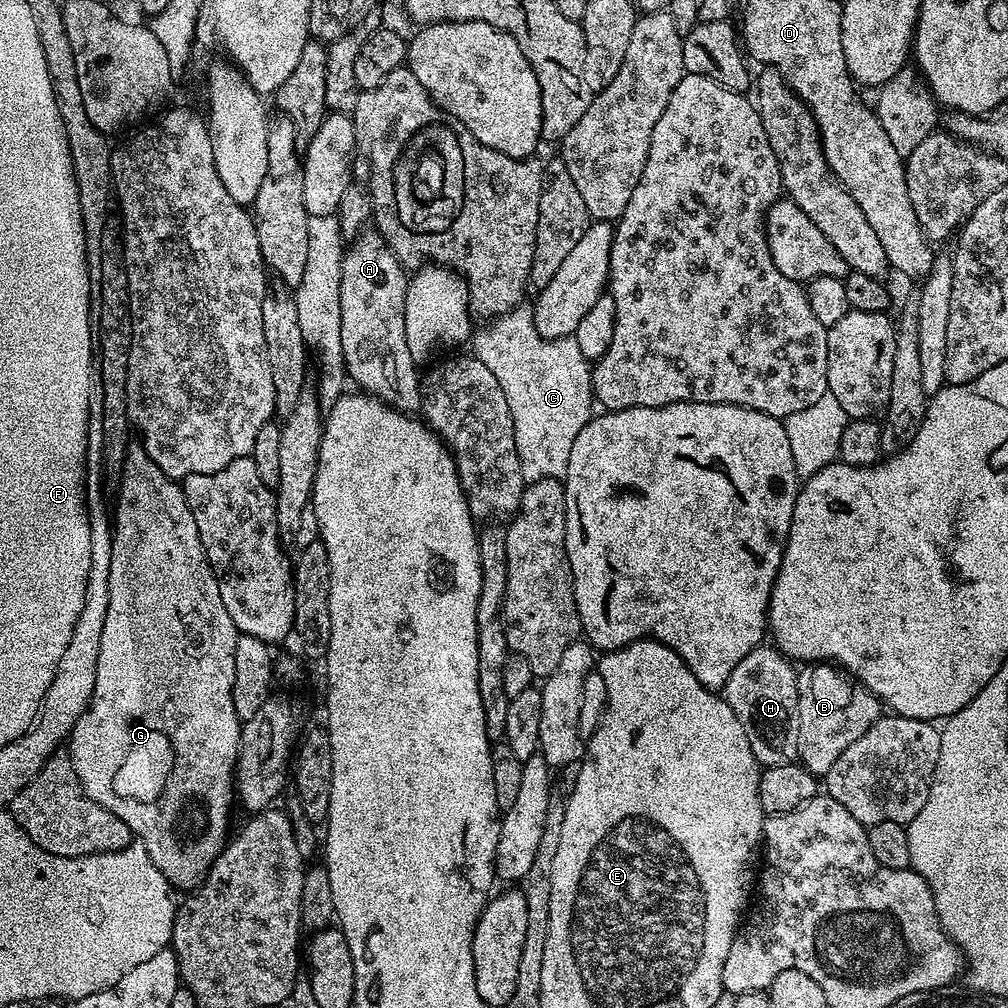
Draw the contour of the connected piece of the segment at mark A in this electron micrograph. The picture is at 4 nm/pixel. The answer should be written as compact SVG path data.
M375 230L361 231L349 244L343 249L341 258L341 340L345 370L351 383L356 383L353 385L357 389L363 390L369 396L375 396L383 404L397 408L399 412L415 413L422 404L422 376L419 371L416 373L418 364L410 356L406 344L406 292L409 273Z

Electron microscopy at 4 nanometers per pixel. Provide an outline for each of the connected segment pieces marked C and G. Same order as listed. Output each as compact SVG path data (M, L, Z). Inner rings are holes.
M517 306L506 314L495 317L485 328L477 327L470 340L471 351L498 378L502 394L506 394L506 406L510 406L510 418L514 422L514 442L518 450L518 462L522 466L525 481L560 480L570 466L570 449L574 438L594 415L592 395L592 364L582 354L575 335L547 340L538 334L534 326L531 307Z
M133 442L125 450L124 465L120 468L120 497L116 500L116 512L114 508L112 549L110 550L110 606L106 606L106 623L102 626L102 646L98 646L98 674L94 678L94 694L90 698L87 710L81 714L78 722L72 728L72 735L66 741L66 751L70 762L74 766L74 774L78 774L78 782L82 786L84 793L94 802L98 802L98 806L110 810L110 814L118 814L118 818L122 818L122 822L126 822L126 826L130 826L133 837L139 844L146 846L146 854L150 854L154 866L158 866L158 870L162 870L162 874L166 874L166 878L172 884L173 889L176 890L180 890L180 888L184 888L183 890L195 889L200 881L207 876L209 868L212 867L216 860L216 855L224 849L225 844L230 839L228 823L232 820L232 802L234 804L237 799L236 759L239 756L240 729L242 725L242 721L240 721L238 714L234 710L234 650L236 649L237 635L238 633L230 614L226 614L226 606L222 606L222 594L218 594L216 575L212 573L212 568L208 564L208 559L202 546L202 538L198 534L198 525L194 523L194 514L190 514L190 506L186 502L186 494L183 487L173 477L167 476L158 467L158 462L154 462L154 458L150 458L150 454L146 454L143 444Z

